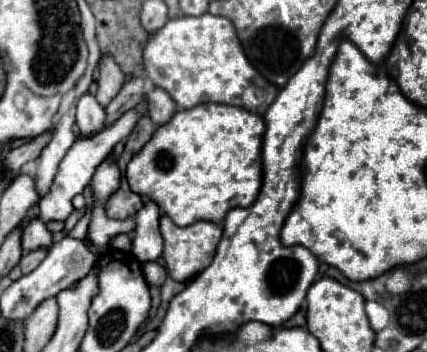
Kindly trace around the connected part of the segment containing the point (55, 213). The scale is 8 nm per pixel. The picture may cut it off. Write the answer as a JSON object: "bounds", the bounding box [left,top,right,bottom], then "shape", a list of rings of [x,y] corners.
{"bounds":[37,100,147,224],"shape":[[[143,100],[141,104],[137,104],[137,108],[131,108],[129,112],[125,112],[125,114],[123,114],[115,124],[111,124],[109,128],[103,128],[101,132],[97,132],[97,134],[91,136],[91,138],[77,138],[77,140],[75,140],[75,144],[69,148],[69,152],[65,154],[65,158],[63,158],[61,164],[59,164],[59,170],[57,170],[57,174],[55,174],[55,180],[53,180],[51,190],[49,190],[49,192],[39,200],[39,204],[37,204],[39,210],[41,210],[39,218],[41,218],[45,224],[47,224],[49,220],[67,220],[67,218],[69,218],[69,214],[75,210],[75,208],[73,208],[73,202],[71,202],[73,196],[81,194],[81,192],[89,186],[95,168],[111,154],[111,150],[115,148],[117,142],[121,142],[123,138],[129,136],[129,132],[133,132],[137,120],[139,120],[145,112],[147,112],[147,104],[145,104],[145,100]]]}

